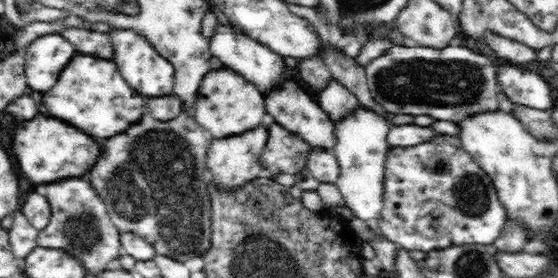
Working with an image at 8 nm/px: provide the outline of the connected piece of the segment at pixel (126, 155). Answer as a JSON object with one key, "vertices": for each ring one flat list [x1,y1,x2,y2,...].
{"vertices":[[145,110,139,122,131,124,125,132,105,138,101,142,99,158,83,176,87,182,91,182,97,194,100,194,111,220,122,233,132,232,142,236,155,247,157,253,166,254,181,262,202,257,203,252,209,248,211,234,213,198,207,180,206,155,212,139,195,120,187,112,181,112,169,122,159,122,149,114,149,110]]}

